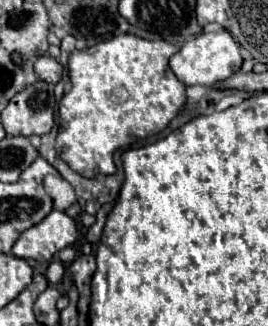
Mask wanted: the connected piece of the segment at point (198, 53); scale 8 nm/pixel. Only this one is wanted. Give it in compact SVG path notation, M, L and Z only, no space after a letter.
M227 30L221 32L203 32L195 38L191 38L189 42L185 42L181 46L179 52L175 52L169 60L169 66L173 70L173 74L185 84L199 84L199 86L215 86L215 82L221 82L225 78L229 78L231 74L241 70L241 54L239 54L239 46L233 40L233 36Z

